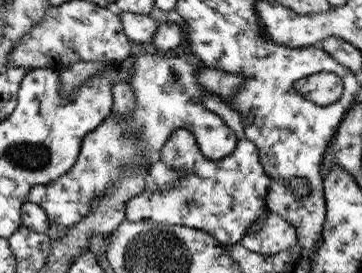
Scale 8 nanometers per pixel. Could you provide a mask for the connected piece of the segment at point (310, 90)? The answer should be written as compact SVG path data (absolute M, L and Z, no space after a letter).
M318 72L297 81L297 91L307 100L327 106L341 98L343 81L335 73Z

